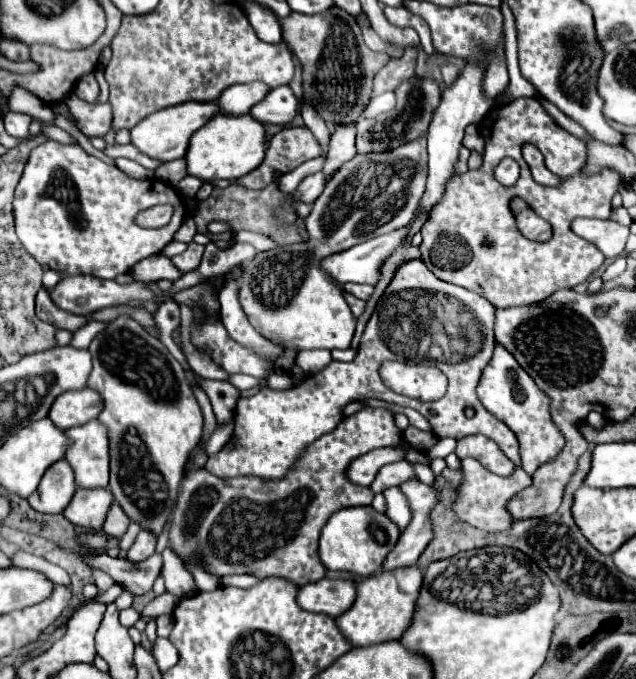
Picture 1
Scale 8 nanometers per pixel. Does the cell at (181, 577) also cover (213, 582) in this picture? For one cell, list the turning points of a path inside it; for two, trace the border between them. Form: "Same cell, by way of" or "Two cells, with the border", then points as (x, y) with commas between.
Two cells, with the border (186, 565), (188, 571), (190, 571), (190, 573), (192, 573), (192, 575), (194, 576), (199, 591)

